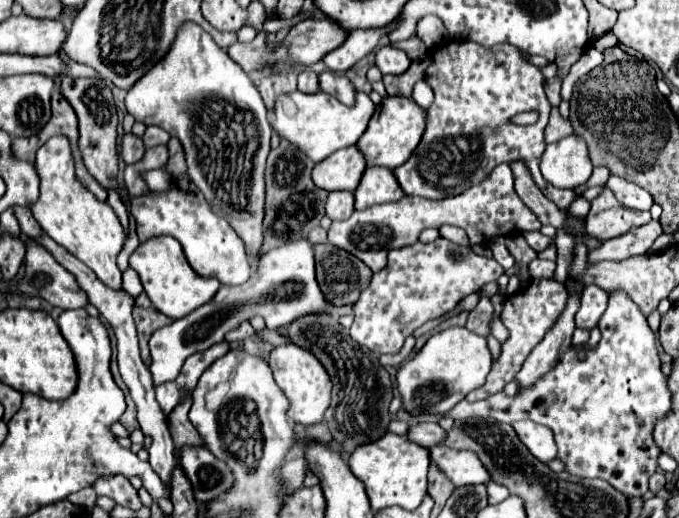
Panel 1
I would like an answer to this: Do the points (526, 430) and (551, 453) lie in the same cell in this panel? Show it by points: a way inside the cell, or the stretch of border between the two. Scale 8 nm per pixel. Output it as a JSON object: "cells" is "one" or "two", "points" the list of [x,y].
{"cells":"one","points":[[547,446]]}

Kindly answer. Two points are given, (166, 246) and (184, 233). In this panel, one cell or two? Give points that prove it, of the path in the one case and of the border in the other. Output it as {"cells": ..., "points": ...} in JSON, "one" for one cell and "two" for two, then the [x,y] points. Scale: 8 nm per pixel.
{"cells":"two","points":[[140,243],[146,243],[152,238],[160,236],[174,237],[181,243],[183,253],[189,265],[201,277],[215,278],[222,284]]}

